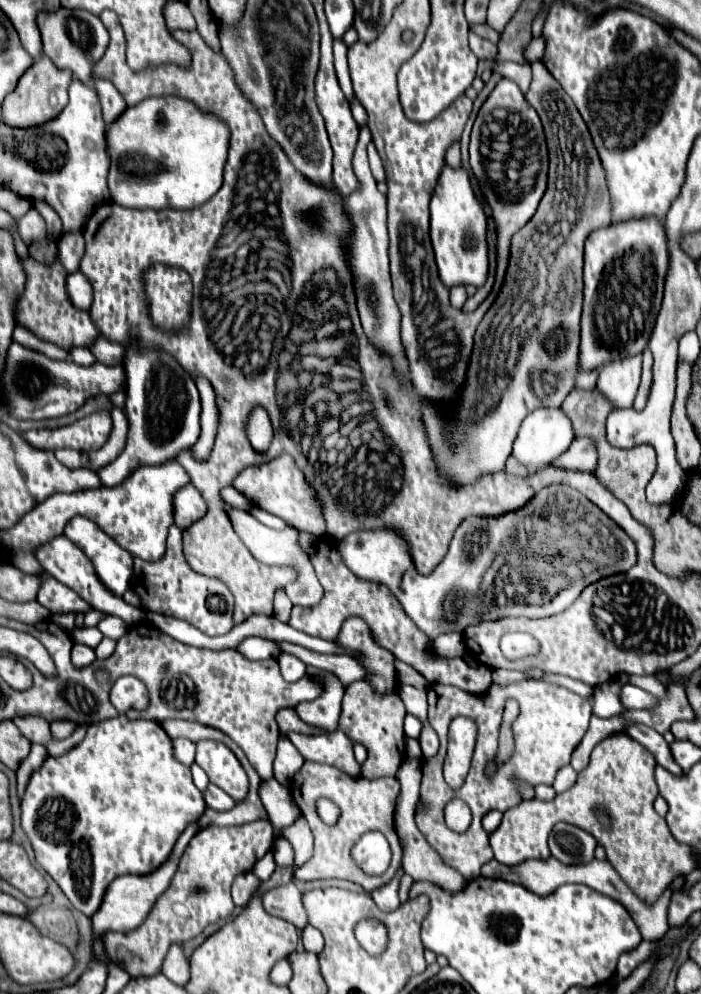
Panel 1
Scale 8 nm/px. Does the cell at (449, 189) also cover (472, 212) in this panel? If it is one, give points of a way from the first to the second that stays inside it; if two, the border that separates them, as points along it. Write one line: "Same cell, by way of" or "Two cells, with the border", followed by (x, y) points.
Same cell, by way of (464, 215)

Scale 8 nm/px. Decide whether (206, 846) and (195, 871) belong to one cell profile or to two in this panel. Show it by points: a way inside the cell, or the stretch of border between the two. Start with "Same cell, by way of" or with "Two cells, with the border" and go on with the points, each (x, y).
Same cell, by way of (199, 859)

